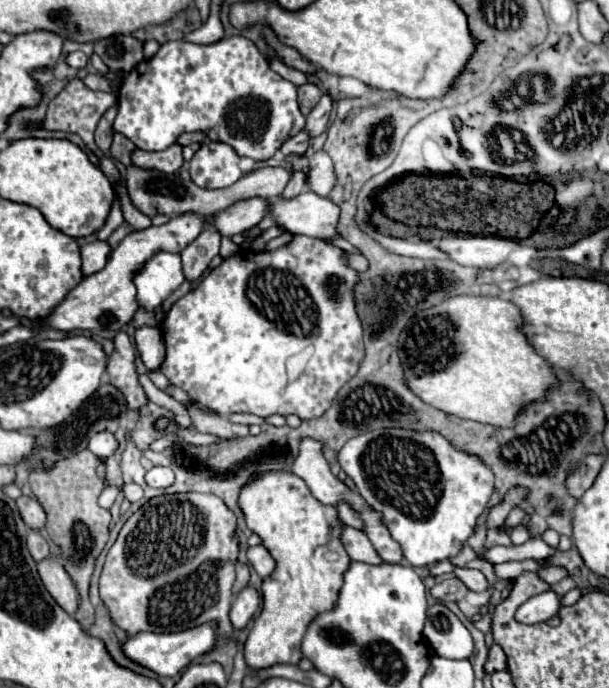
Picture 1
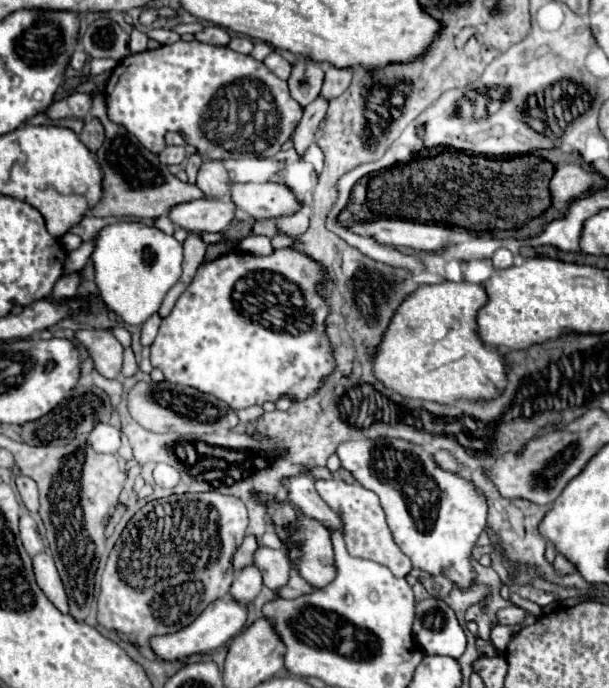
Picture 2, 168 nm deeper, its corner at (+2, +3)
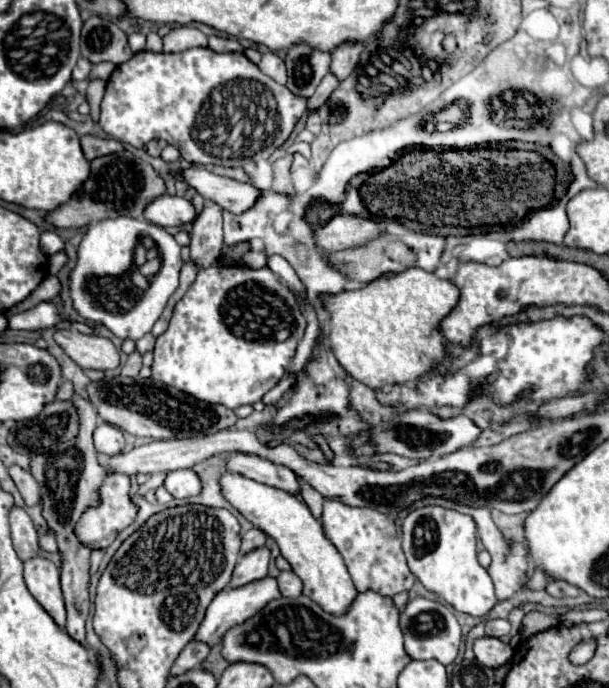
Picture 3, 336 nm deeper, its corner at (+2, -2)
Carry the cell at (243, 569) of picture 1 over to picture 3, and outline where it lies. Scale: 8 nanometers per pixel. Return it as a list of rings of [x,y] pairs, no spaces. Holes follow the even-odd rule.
[[[249,529],[249,531],[245,531],[243,533],[243,543],[241,543],[241,553],[249,553],[249,551],[253,551],[253,549],[257,549],[257,547],[261,547],[261,545],[265,545],[265,541],[267,541],[267,535],[261,531],[261,529]]]

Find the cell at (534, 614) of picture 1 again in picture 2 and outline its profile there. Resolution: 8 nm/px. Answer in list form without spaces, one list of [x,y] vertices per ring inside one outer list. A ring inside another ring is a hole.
[[[507,606],[503,610],[497,612],[497,618],[501,624],[521,624],[527,616],[527,610],[519,608],[519,606]]]

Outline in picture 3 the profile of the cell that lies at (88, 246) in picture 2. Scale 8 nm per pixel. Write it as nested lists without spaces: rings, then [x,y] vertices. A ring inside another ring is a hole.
[[[49,275],[49,277],[45,277],[45,281],[41,281],[41,285],[25,301],[21,301],[21,305],[15,305],[11,309],[11,313],[21,313],[21,311],[27,311],[27,309],[35,307],[41,301],[49,301],[49,299],[59,295],[59,289],[61,289],[61,285],[59,285],[57,277]]]

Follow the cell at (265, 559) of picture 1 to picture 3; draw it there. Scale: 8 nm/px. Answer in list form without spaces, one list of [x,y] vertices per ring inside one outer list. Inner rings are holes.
[[[281,571],[277,581],[283,597],[299,597],[303,591],[303,581],[293,571]]]

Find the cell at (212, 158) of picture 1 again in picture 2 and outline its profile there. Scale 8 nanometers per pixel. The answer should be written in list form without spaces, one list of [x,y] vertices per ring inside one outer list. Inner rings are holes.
[[[205,160],[197,174],[197,186],[207,198],[225,198],[229,194],[229,172],[223,160]]]

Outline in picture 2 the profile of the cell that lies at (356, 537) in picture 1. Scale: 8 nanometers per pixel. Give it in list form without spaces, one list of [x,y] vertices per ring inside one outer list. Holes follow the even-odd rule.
[[[299,476],[299,478],[291,478],[287,480],[287,494],[289,500],[309,518],[321,522],[329,532],[343,532],[343,524],[341,524],[341,516],[337,516],[337,512],[333,512],[333,508],[329,508],[321,496],[317,494],[315,486],[313,486],[313,478],[307,476]]]

